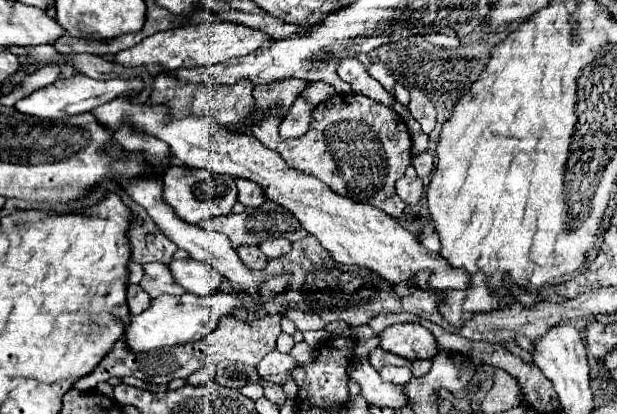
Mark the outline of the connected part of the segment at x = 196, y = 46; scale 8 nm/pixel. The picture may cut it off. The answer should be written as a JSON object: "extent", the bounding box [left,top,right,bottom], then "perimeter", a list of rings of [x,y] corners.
{"extent":[116,21,272,69],"perimeter":[[[216,21],[210,25],[184,25],[168,31],[154,33],[146,37],[142,43],[116,53],[116,63],[124,67],[136,67],[136,65],[162,65],[164,69],[180,69],[180,67],[208,67],[216,63],[224,63],[234,57],[250,55],[254,49],[268,45],[272,39],[266,31],[252,29],[240,23],[228,23],[228,21]]]}

